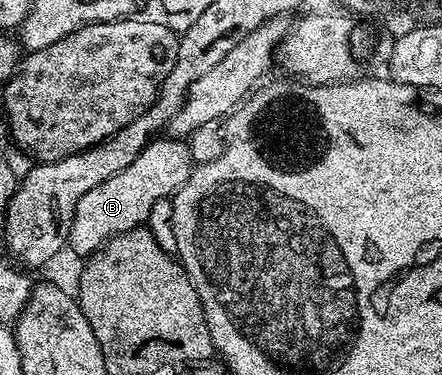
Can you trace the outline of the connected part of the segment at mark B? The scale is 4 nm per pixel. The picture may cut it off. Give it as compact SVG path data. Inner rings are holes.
M164 137L153 138L130 168L122 168L122 172L110 176L110 180L102 180L98 188L90 188L90 192L78 200L78 208L74 208L74 220L70 224L68 248L87 256L115 234L143 227L152 215L154 204L163 198L171 199L182 184L186 184L194 169L192 147L179 137Z

